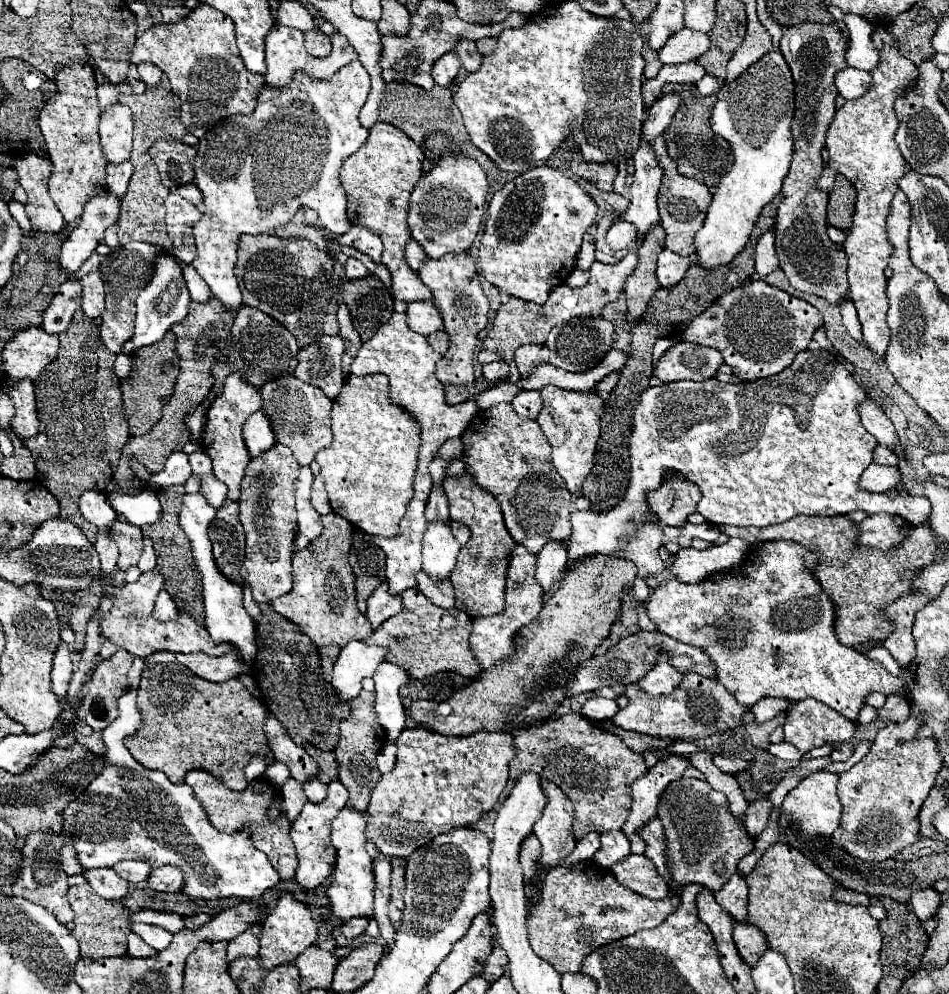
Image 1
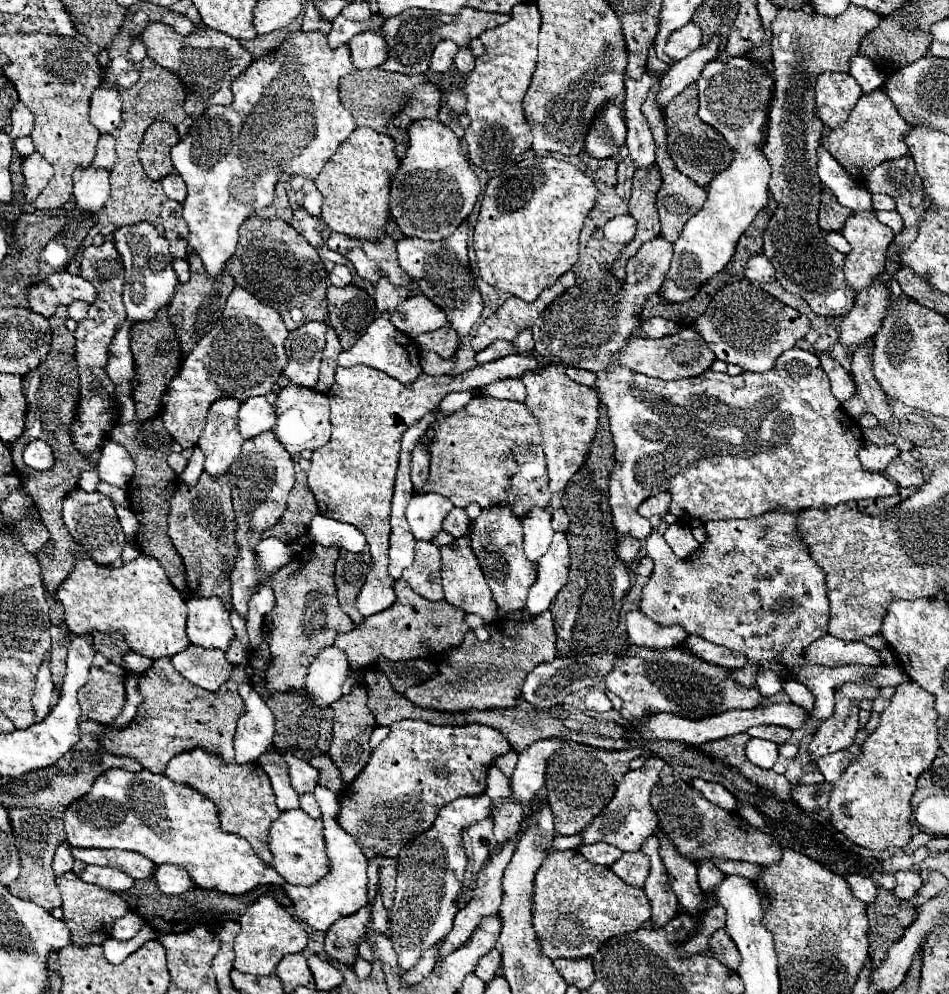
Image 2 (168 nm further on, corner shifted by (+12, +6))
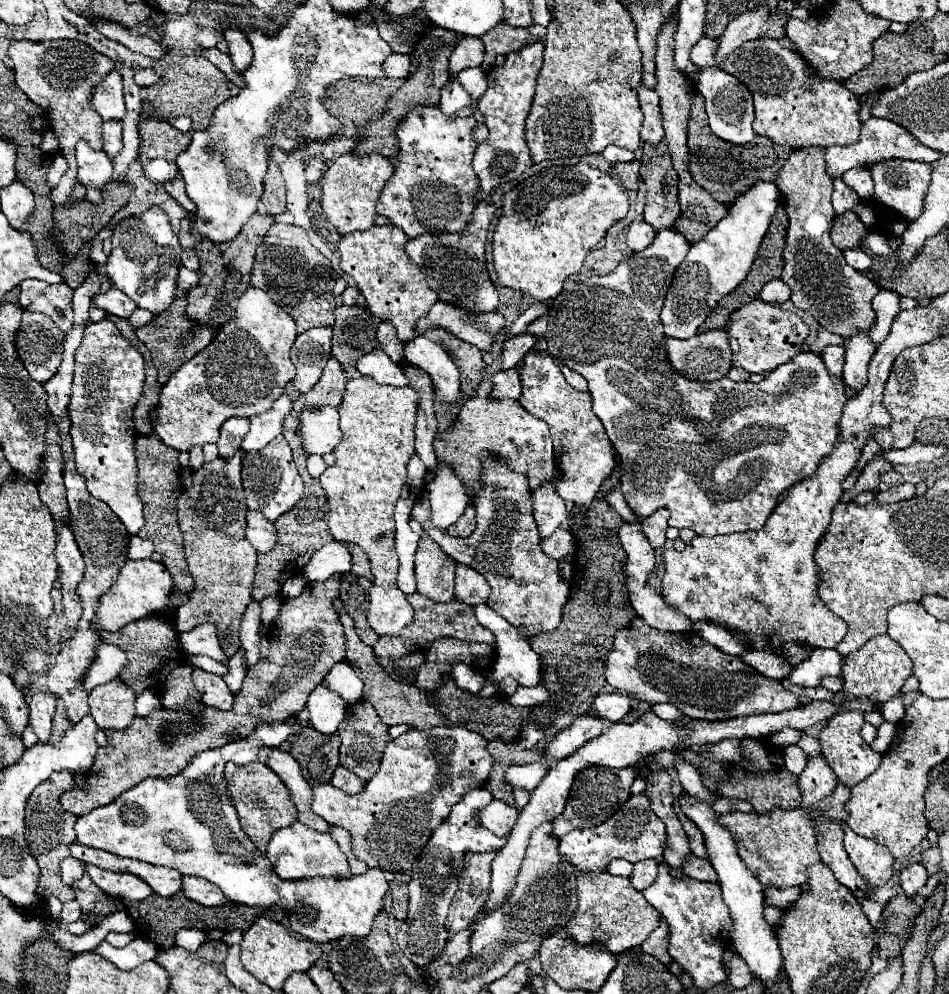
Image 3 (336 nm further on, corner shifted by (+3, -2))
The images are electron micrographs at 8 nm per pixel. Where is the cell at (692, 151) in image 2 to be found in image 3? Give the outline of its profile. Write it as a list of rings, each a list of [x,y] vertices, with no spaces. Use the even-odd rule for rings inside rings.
[[[696,94],[690,108],[688,118],[688,150],[690,150],[690,164],[688,170],[692,178],[718,202],[732,204],[734,196],[744,192],[754,180],[770,180],[774,182],[774,172],[784,164],[790,146],[780,146],[770,142],[766,136],[756,136],[754,142],[736,146],[730,142],[720,140],[712,134],[708,126],[708,116],[704,112],[704,96]]]

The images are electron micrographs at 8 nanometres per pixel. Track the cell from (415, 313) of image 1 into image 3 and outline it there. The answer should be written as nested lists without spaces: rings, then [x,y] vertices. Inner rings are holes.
[[[436,302],[430,312],[416,322],[414,328],[418,334],[424,334],[428,328],[444,328],[446,332],[478,346],[480,350],[490,350],[494,334],[500,332],[504,324],[506,320],[498,312],[470,316],[468,312],[462,312],[446,302]]]

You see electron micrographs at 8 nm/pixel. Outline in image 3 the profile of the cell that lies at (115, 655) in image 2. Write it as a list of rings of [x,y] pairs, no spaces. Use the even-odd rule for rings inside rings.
[[[146,618],[128,624],[126,628],[118,632],[100,632],[102,642],[110,642],[118,648],[122,648],[128,656],[128,664],[122,668],[120,676],[126,680],[126,684],[140,694],[144,688],[156,688],[162,690],[162,684],[166,680],[166,674],[172,672],[178,664],[184,664],[188,658],[182,652],[180,640],[178,640],[178,630],[174,624],[166,624],[160,618]]]

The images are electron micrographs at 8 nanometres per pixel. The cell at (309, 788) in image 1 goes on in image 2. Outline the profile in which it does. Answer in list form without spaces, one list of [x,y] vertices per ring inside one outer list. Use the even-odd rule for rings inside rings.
[[[301,794],[299,800],[301,800],[301,808],[303,808],[311,818],[321,818],[321,808],[319,808],[319,804],[315,802],[315,796],[313,796],[313,794]]]

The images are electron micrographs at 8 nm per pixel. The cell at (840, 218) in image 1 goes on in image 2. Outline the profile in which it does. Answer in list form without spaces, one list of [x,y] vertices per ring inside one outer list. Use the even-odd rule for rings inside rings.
[[[825,188],[821,196],[821,210],[819,210],[819,226],[825,232],[841,232],[845,220],[853,214],[853,210],[843,208],[835,196]]]

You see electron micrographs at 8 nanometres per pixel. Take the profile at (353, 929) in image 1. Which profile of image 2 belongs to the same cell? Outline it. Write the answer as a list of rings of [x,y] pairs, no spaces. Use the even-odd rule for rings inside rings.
[[[369,902],[353,916],[337,920],[333,928],[329,928],[325,936],[325,954],[331,960],[343,962],[347,966],[355,964],[359,956],[359,944],[371,926],[371,912],[373,912],[373,902]]]

